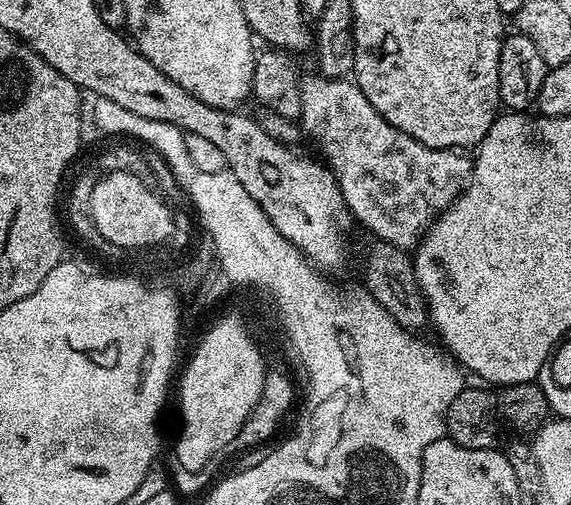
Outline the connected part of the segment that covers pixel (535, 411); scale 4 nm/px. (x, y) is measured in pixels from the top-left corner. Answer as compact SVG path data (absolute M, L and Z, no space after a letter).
M524 382L518 386L502 386L498 390L481 389L485 390L472 390L472 388L460 390L455 400L451 400L451 408L445 413L445 428L448 437L458 442L463 448L490 449L496 443L493 441L497 438L497 418L509 426L514 426L517 430L533 432L546 421L550 413L544 392L541 391L540 385L533 382Z

